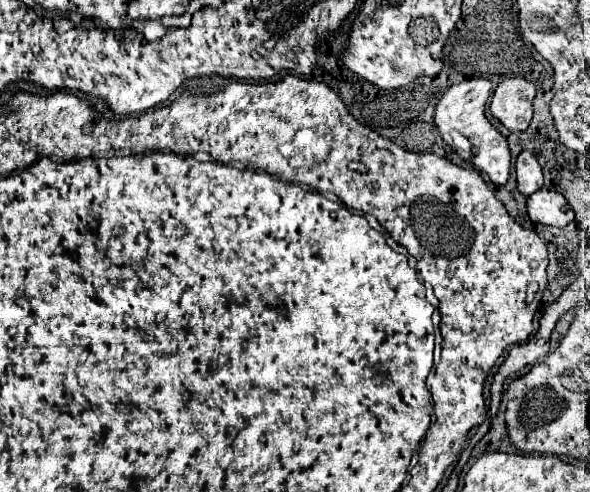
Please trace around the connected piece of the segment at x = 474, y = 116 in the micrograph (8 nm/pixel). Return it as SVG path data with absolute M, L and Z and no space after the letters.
M485 78L477 80L465 80L461 84L451 86L439 100L435 108L435 124L443 136L443 140L449 142L449 132L459 130L467 140L473 144L473 166L489 176L493 184L505 184L509 180L509 170L511 170L511 154L507 140L499 134L499 130L487 120L485 116L485 102L491 96L491 82Z

